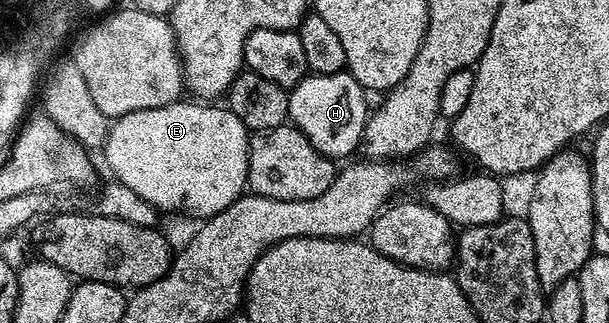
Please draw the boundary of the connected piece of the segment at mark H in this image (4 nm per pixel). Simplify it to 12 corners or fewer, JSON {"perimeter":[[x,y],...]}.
{"perimeter":[[350,72],[307,74],[288,123],[334,162],[362,147],[370,97]]}

